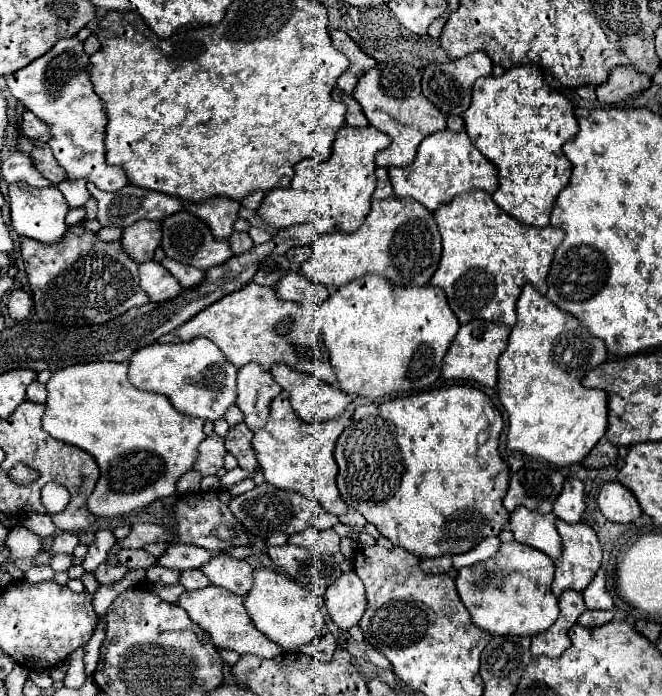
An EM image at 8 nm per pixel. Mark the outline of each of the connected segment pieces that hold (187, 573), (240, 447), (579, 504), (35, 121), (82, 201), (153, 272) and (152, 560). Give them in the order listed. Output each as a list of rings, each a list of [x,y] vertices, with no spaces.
[[[183,570],[179,574],[179,584],[185,586],[185,590],[197,590],[209,586],[209,580],[205,580],[199,570]]]
[[[245,422],[229,428],[229,434],[225,438],[227,452],[231,452],[237,458],[239,466],[249,472],[253,472],[257,468],[257,458],[255,458],[253,446],[251,446],[251,438],[253,438],[253,432],[245,426]]]
[[[567,478],[563,492],[559,494],[559,498],[553,506],[553,514],[555,514],[555,518],[559,518],[567,524],[577,524],[577,522],[581,522],[583,510],[585,510],[583,482],[577,478]]]
[[[25,112],[23,114],[23,124],[21,130],[27,138],[37,138],[41,142],[49,142],[51,140],[51,128],[49,124],[45,124],[41,118],[37,118],[33,112]]]
[[[63,180],[57,188],[61,190],[61,194],[65,196],[71,208],[83,208],[91,198],[91,192],[87,190],[85,180]]]
[[[155,260],[143,262],[139,266],[139,278],[141,278],[139,284],[147,292],[151,302],[167,302],[183,292],[179,282]]]
[[[119,550],[117,554],[119,562],[131,570],[137,570],[137,568],[150,568],[158,563],[157,558],[145,552],[145,550]]]

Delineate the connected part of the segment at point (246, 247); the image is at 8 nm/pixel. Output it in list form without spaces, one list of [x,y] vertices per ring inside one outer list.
[[[233,232],[229,238],[229,248],[233,250],[233,254],[245,254],[253,248],[253,240],[249,238],[247,232]]]

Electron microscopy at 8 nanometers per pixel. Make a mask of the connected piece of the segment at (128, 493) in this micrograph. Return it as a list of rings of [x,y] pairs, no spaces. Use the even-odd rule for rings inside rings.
[[[127,362],[69,366],[53,372],[45,386],[49,396],[43,430],[89,452],[99,464],[101,478],[87,502],[99,518],[113,518],[175,494],[179,476],[193,470],[199,444],[205,440],[203,422],[177,412],[165,396],[133,388],[127,380]]]

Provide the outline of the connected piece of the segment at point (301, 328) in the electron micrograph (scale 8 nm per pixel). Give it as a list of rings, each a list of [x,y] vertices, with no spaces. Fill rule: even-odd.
[[[255,282],[245,284],[241,290],[223,296],[205,310],[197,312],[189,322],[177,326],[169,334],[161,336],[159,342],[187,342],[199,336],[213,340],[227,360],[241,368],[249,362],[257,362],[263,370],[271,370],[275,362],[287,364],[291,370],[309,372],[323,382],[335,386],[335,374],[329,366],[329,354],[323,342],[315,344],[315,336],[309,334],[309,308],[295,302],[285,302],[275,296],[273,288],[257,286]],[[309,338],[311,338],[311,360],[309,360]]]

